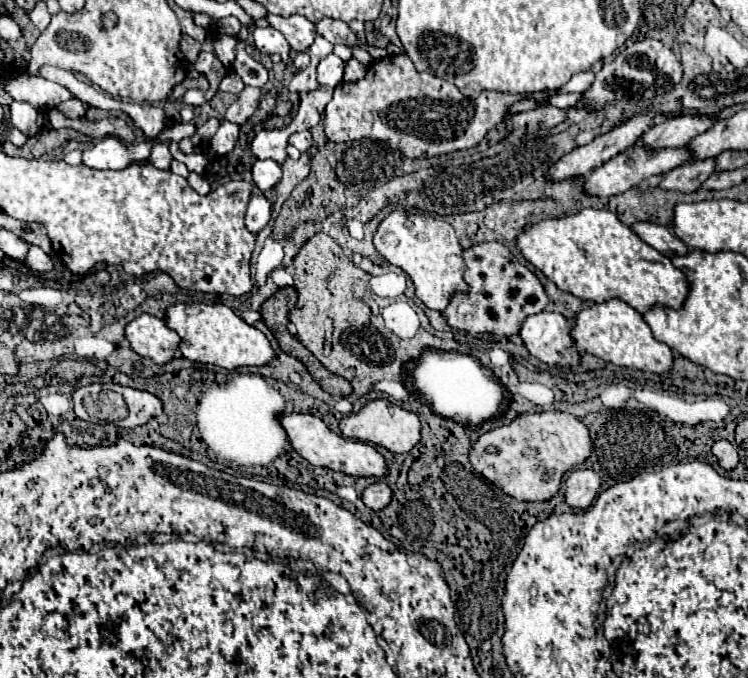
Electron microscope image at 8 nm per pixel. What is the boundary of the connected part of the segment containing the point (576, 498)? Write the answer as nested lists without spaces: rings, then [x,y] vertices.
[[[575,468],[565,480],[565,502],[573,508],[589,508],[599,494],[601,478],[589,468]]]

